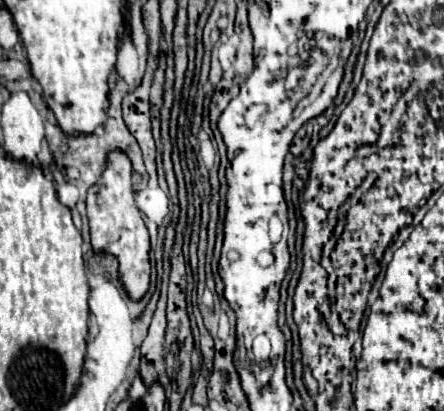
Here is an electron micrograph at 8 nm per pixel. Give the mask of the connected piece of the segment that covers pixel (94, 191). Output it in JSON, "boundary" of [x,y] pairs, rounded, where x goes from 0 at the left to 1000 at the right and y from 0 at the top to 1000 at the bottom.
{"boundary":[[[250,370],[250,380],[241,380],[223,443],[200,457],[196,530],[209,608],[236,608],[268,628],[268,672],[277,696],[300,730],[313,730],[336,701],[336,564],[300,482],[297,397],[291,380],[277,380],[277,370]]]}

